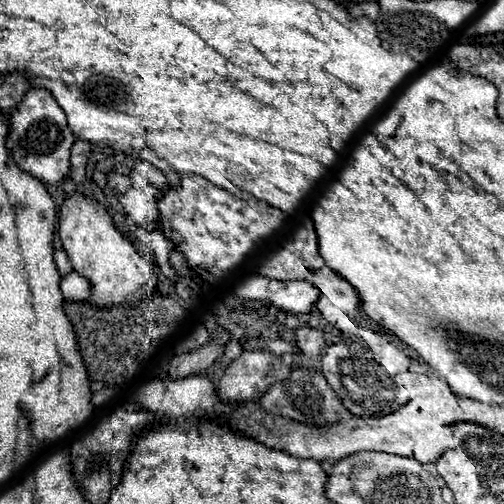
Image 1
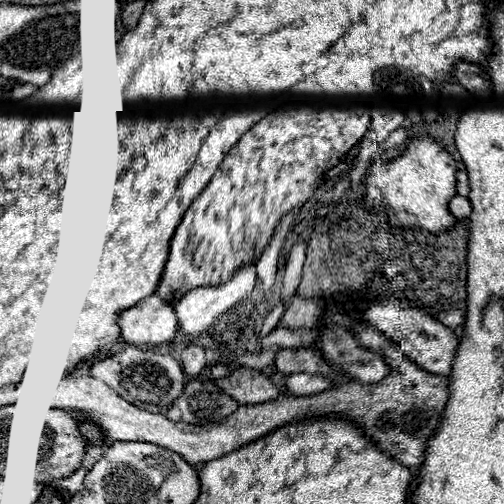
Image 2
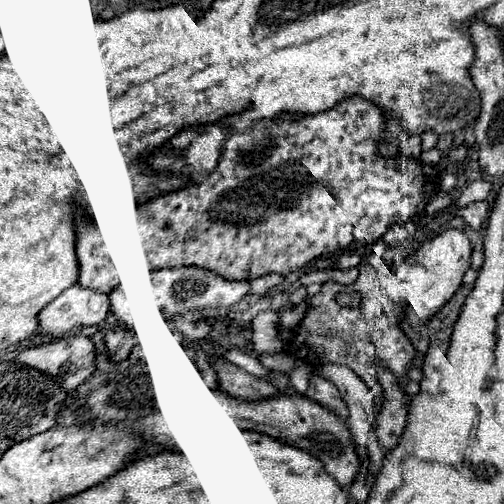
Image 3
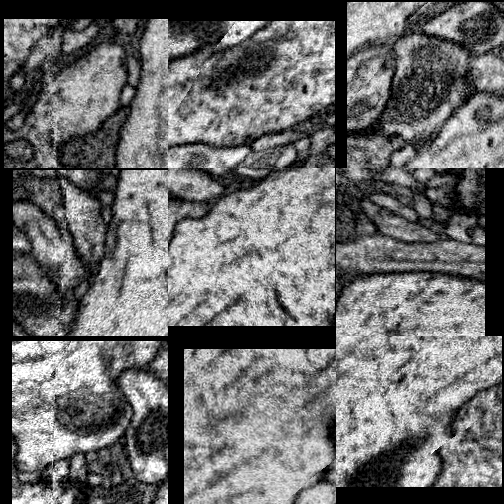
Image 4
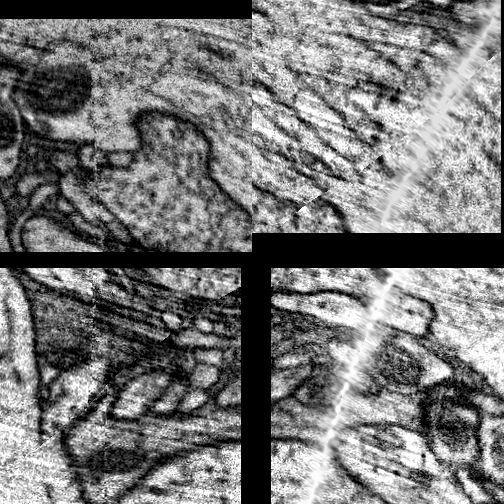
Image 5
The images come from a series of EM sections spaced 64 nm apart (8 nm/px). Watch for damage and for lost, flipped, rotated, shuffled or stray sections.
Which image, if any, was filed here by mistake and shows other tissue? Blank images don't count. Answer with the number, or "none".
none

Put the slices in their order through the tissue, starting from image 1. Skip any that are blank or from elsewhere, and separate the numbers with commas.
1, 2, 5, 4, 3

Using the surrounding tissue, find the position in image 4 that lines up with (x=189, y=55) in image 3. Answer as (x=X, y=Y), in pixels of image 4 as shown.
(x=358, y=379)

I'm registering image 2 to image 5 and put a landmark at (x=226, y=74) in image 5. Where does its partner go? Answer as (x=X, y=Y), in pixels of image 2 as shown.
(x=229, y=82)

